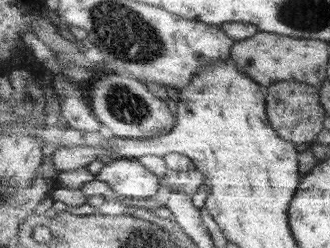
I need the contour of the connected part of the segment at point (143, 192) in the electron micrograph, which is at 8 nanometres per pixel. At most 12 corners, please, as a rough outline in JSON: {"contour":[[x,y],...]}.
{"contour":[[113,159],[94,179],[113,195],[159,198],[161,179],[137,160]]}

